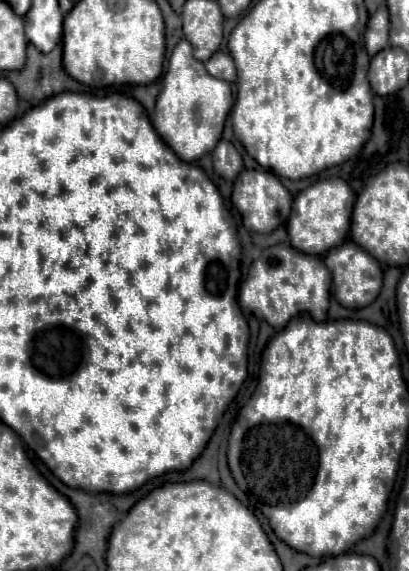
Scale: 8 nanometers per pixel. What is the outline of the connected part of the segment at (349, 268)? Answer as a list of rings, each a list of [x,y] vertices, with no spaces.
[[[345,242],[337,248],[333,248],[327,256],[325,256],[325,264],[333,276],[333,286],[335,286],[335,298],[343,308],[363,308],[367,304],[371,304],[381,290],[381,280],[383,280],[383,272],[379,262],[369,256],[365,250],[361,250],[361,246],[357,246],[355,242]]]

